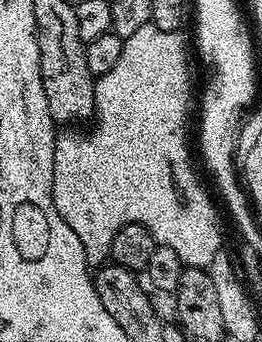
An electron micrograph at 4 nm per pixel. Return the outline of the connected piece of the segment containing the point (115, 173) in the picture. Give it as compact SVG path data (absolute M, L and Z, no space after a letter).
M152 23L147 24L139 29L141 37L131 35L123 40L123 52L119 55L119 63L115 63L115 67L111 67L111 71L107 71L102 77L96 78L93 90L95 91L95 122L97 126L94 127L90 133L69 133L73 131L65 131L60 134L55 143L55 171L53 172L53 202L55 207L59 211L59 215L67 223L67 227L71 227L71 231L75 231L75 235L79 235L79 243L83 243L83 251L85 252L85 258L90 267L100 267L106 264L109 257L109 248L111 243L115 239L115 235L119 231L119 227L127 227L131 223L139 223L143 227L147 227L147 231L151 231L151 235L157 239L159 245L172 245L174 251L183 251L183 256L186 259L192 259L195 262L195 267L199 265L209 265L211 258L214 257L214 252L219 247L217 244L217 229L211 224L211 210L209 210L209 203L213 199L212 196L201 189L197 189L197 175L193 171L189 171L189 137L185 134L185 124L189 121L189 75L185 69L189 65L189 53L185 50L184 36L181 33L168 33L167 31L159 31L159 27L155 27Z

